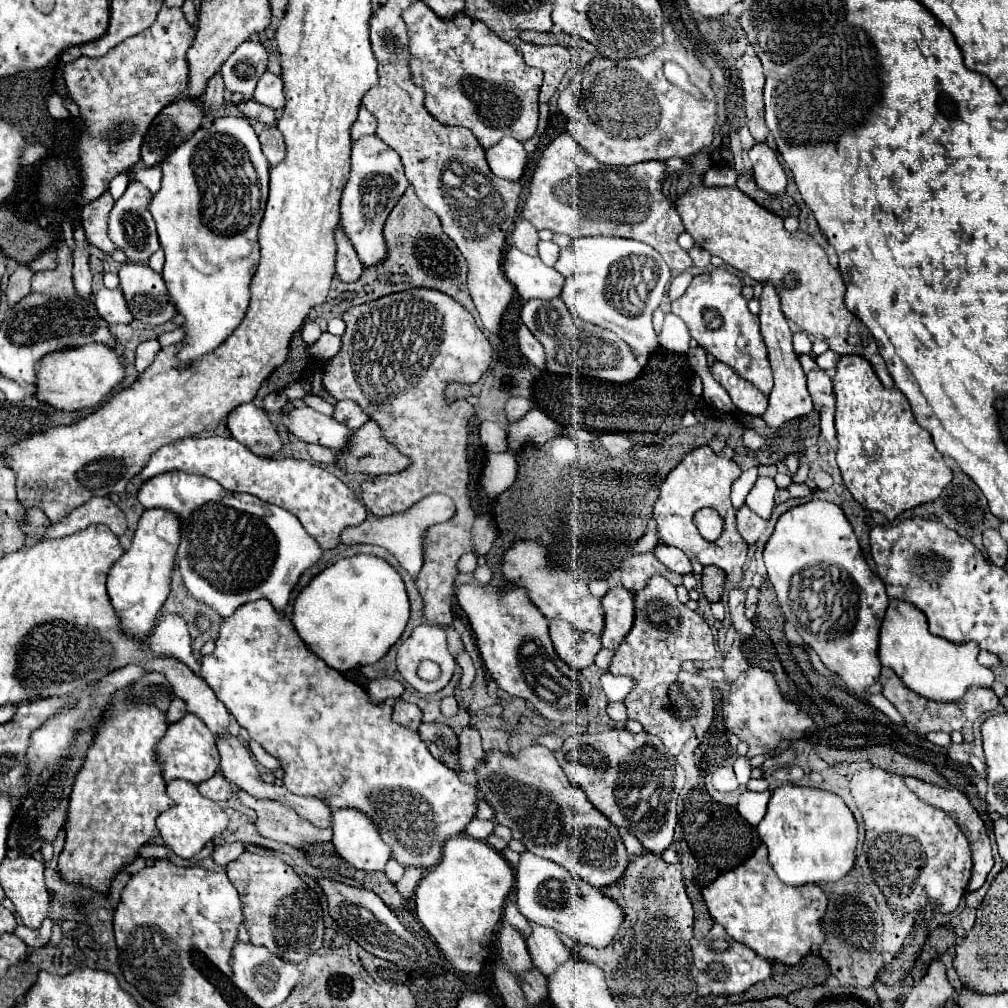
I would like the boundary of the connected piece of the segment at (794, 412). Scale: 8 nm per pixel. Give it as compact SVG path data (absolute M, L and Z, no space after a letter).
M770 282L764 284L762 296L760 296L760 330L764 336L766 348L770 350L768 356L770 356L770 364L772 364L772 372L774 372L774 388L770 392L770 404L762 418L770 428L778 428L782 422L810 414L814 406L812 406L812 398L806 390L806 378L804 378L804 370L800 366L798 354L792 348L792 332L780 310L780 300L778 300L776 288Z

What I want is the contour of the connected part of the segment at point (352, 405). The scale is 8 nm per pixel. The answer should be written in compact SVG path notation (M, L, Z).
M352 400L338 402L336 410L334 410L334 418L338 422L344 422L346 426L350 426L354 430L370 420L370 416L364 410L360 410L360 406L356 406L356 402L352 402Z

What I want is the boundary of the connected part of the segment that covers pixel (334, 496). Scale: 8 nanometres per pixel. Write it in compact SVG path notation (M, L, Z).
M196 436L196 438L176 440L156 450L150 456L150 462L142 468L138 476L142 482L146 482L158 474L174 472L174 470L212 478L220 482L226 490L248 492L268 504L276 504L288 510L302 522L306 532L322 548L336 548L338 546L336 538L344 528L356 526L366 520L366 508L362 506L362 502L358 502L354 492L326 468L308 460L260 458L260 456L254 456L244 444L240 444L234 438Z

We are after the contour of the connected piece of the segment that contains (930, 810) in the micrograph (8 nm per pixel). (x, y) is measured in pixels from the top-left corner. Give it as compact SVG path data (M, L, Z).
M868 768L860 770L850 780L850 792L852 798L862 814L866 838L864 838L864 854L868 856L870 870L880 886L884 886L890 896L886 896L888 904L900 914L918 914L924 908L932 906L936 912L954 912L966 892L966 884L972 874L972 856L970 856L970 844L968 838L962 834L960 826L940 808L934 808L926 802L922 802L916 794L912 794L904 778L880 768Z

